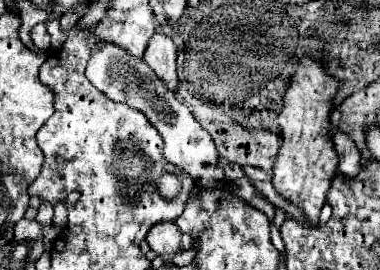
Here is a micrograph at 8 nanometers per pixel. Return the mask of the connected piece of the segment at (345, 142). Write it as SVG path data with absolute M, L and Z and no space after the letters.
M344 131L334 133L334 147L338 151L338 171L344 173L346 177L354 177L360 171L360 153L356 149L356 143L352 137Z

